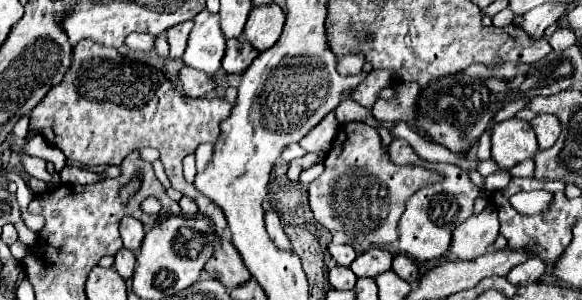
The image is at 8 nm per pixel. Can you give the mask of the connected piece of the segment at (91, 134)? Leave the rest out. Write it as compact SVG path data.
M81 40L73 48L71 56L71 68L67 70L67 76L63 76L63 82L51 88L47 96L31 110L31 122L29 130L41 134L49 144L57 146L67 160L81 162L83 166L89 168L103 168L103 166L119 166L125 156L129 156L133 150L151 146L157 148L161 154L161 162L165 166L165 172L173 184L175 190L183 192L185 196L193 198L199 206L199 212L207 218L211 218L213 228L217 236L223 234L227 220L223 210L207 200L203 194L195 192L195 186L189 184L183 178L181 170L181 160L187 154L193 154L195 148L203 142L217 142L219 138L219 124L231 114L231 104L223 98L185 98L175 90L175 84L157 68L147 66L143 62L135 62L135 68L127 68L129 60L123 58L119 52L105 52L103 46L91 42L91 40Z

